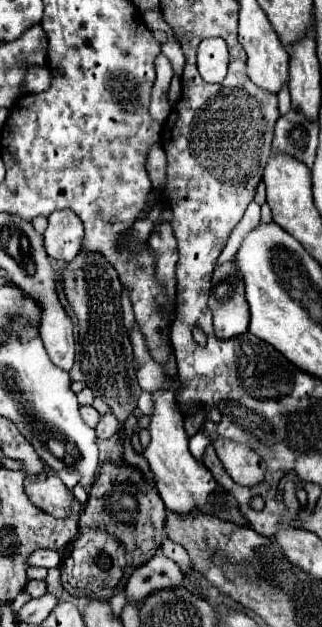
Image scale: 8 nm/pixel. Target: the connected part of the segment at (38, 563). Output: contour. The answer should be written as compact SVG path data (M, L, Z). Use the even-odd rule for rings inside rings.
M37 549L33 551L33 555L29 555L29 563L31 567L59 567L61 565L61 553L59 551L51 551L51 549Z

